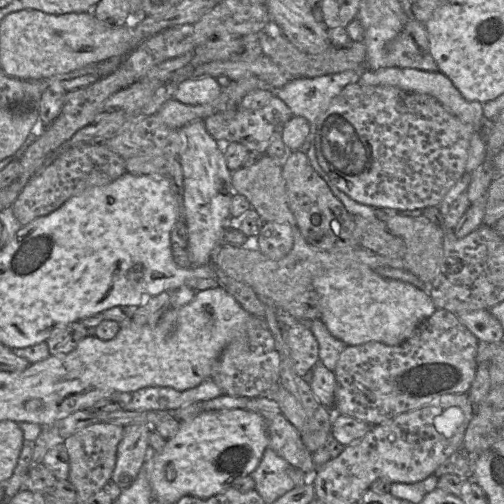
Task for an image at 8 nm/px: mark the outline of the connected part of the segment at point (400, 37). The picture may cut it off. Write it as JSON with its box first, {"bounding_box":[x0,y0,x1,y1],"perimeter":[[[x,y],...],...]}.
{"bounding_box":[387,18,439,72],"perimeter":[[[411,18],[400,33],[387,44],[392,66],[429,72],[439,71],[429,49],[425,25]]]}

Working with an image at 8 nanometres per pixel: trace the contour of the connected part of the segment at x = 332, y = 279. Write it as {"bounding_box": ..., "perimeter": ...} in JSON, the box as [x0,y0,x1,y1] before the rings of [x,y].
{"bounding_box":[312,263,436,346],"perimeter":[[[350,263],[345,269],[326,271],[314,278],[312,289],[319,298],[320,319],[329,332],[347,346],[369,342],[398,346],[409,339],[418,325],[436,310],[428,290],[382,277],[361,263]]]}

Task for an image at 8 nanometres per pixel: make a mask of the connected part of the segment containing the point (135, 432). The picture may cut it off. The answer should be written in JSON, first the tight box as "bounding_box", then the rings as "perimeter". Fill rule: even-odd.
{"bounding_box":[111,423,152,490],"perimeter":[[[131,423],[124,427],[123,437],[117,447],[117,458],[111,480],[121,490],[128,488],[136,479],[145,458],[152,426]]]}

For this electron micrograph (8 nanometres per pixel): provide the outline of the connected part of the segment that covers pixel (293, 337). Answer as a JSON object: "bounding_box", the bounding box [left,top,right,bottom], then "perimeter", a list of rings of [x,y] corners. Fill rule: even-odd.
{"bounding_box":[286,325,319,377],"perimeter":[[[303,325],[288,328],[286,335],[294,370],[303,377],[319,361],[318,342],[311,330]]]}

